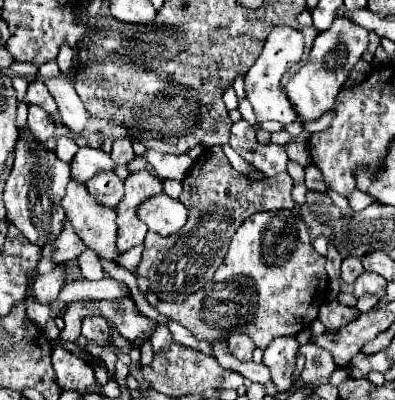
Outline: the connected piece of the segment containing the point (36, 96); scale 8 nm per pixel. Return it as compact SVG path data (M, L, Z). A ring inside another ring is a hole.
M36 78L36 80L32 80L32 82L28 84L24 102L26 102L26 104L36 104L36 106L40 106L40 108L44 108L48 114L54 114L54 112L56 112L56 102L52 102L52 96L48 94L48 90L44 90L44 84L42 84L40 78Z

